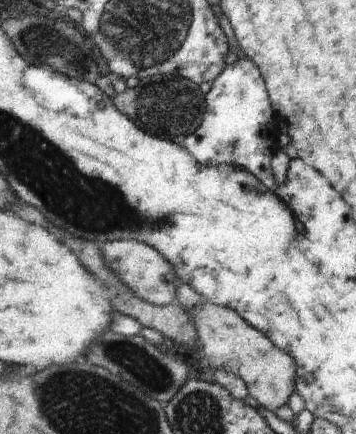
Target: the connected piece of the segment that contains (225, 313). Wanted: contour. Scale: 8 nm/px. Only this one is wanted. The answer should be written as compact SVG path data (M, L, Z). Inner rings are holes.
M199 304L189 312L193 318L193 326L197 330L205 366L209 370L223 368L229 374L239 376L247 386L247 394L257 402L257 408L275 412L287 404L289 396L295 392L295 368L297 368L287 352L279 350L269 338L265 338L265 334L243 322L243 318L231 308L215 304Z

